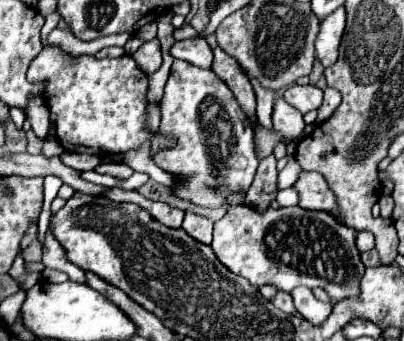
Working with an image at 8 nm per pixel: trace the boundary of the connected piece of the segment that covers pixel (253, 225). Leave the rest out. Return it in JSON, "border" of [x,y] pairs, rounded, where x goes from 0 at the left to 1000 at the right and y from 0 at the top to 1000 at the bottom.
{"border":[[[574,604],[564,628],[530,657],[530,704],[520,721],[535,757],[569,798],[609,815],[629,839],[673,833],[703,856],[733,839],[762,839],[762,845],[792,839],[817,862],[822,886],[842,886],[851,874],[886,862],[891,815],[901,804],[901,774],[891,768],[891,739],[876,704],[881,704],[881,680],[832,651],[817,628],[748,616],[743,604],[693,610],[693,616],[673,610],[663,616],[663,628],[634,628],[629,616],[614,616],[614,604]]]}

